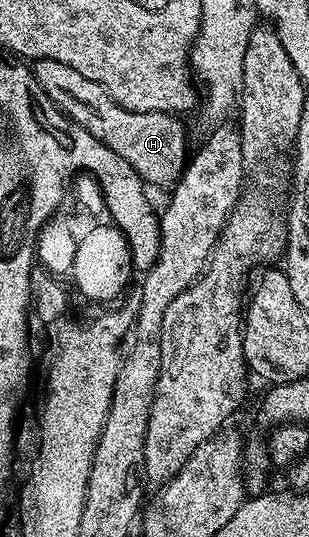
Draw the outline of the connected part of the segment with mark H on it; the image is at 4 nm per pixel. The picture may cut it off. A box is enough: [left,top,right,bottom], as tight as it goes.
[33,59,189,187]

